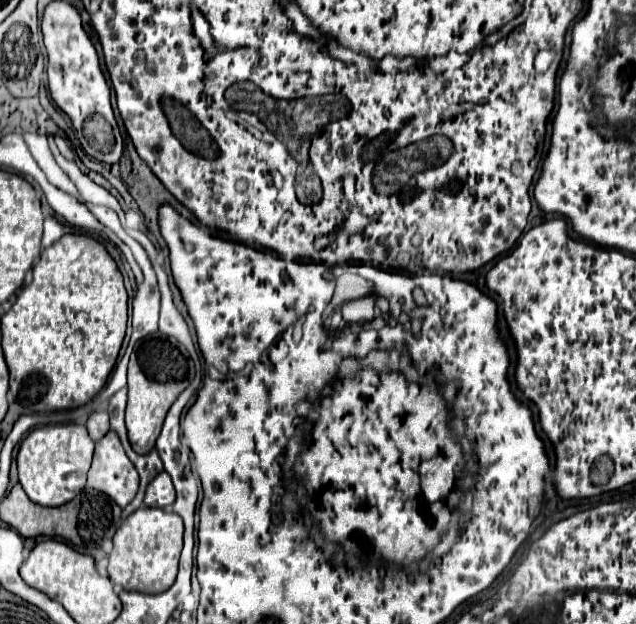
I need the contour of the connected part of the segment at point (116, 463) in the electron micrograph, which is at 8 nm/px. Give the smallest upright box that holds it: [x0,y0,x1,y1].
[87,431,139,507]

